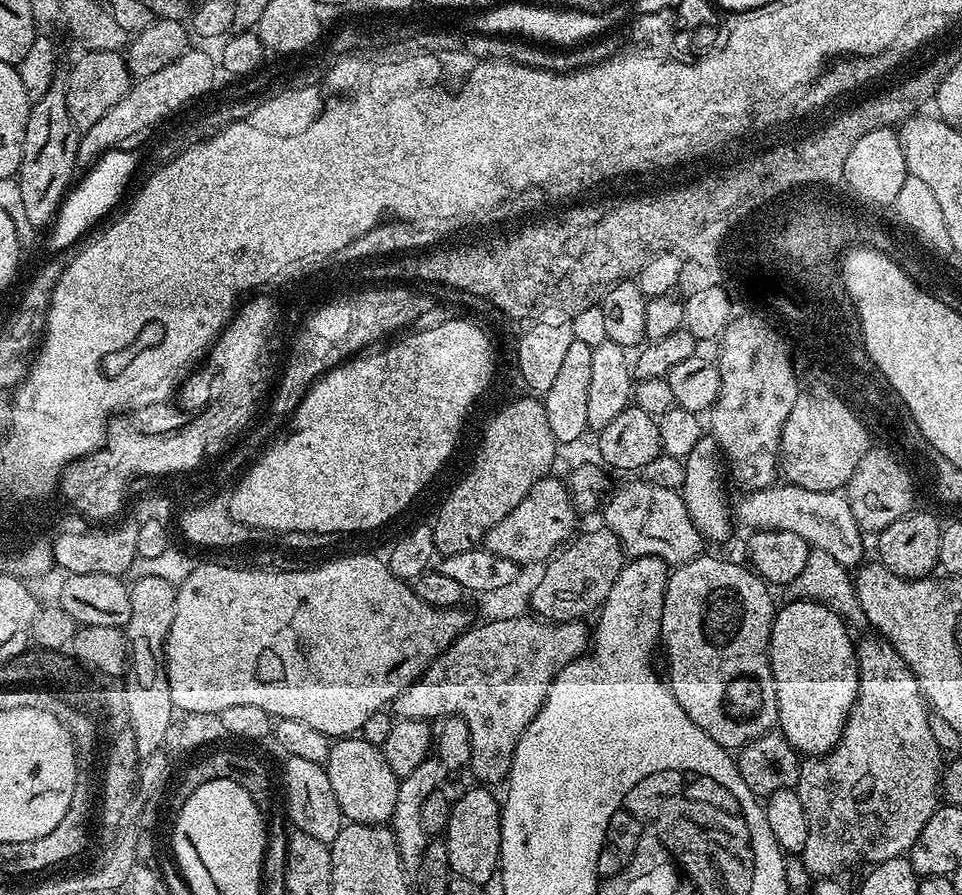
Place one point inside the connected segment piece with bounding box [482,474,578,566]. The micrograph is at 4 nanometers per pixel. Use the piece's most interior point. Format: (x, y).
(539, 525)

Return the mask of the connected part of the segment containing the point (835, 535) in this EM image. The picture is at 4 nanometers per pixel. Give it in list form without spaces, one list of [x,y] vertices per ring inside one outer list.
[[[777,482],[770,488],[759,488],[756,492],[741,495],[740,505],[735,505],[734,512],[748,530],[790,530],[790,534],[798,534],[813,549],[830,554],[834,562],[849,570],[859,569],[864,556],[864,536],[860,523],[854,518],[854,510],[850,510],[850,502],[843,491],[827,492],[826,490],[806,490],[797,484]]]

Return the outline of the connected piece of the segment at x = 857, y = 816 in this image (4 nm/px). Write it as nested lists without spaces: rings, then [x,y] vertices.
[[[883,638],[875,639],[859,641],[856,650],[856,665],[860,668],[858,694],[848,715],[848,721],[844,723],[844,733],[840,736],[840,741],[836,743],[831,752],[825,752],[819,758],[805,759],[800,765],[795,790],[798,798],[802,798],[802,806],[806,809],[806,823],[810,826],[809,834],[806,837],[806,850],[802,854],[802,859],[808,871],[816,878],[828,878],[833,874],[840,874],[836,872],[842,871],[843,868],[852,868],[855,864],[871,866],[886,862],[895,856],[907,854],[914,846],[918,834],[922,834],[922,826],[926,826],[926,822],[930,822],[930,814],[934,814],[942,796],[942,769],[945,767],[946,760],[938,742],[934,742],[934,734],[930,731],[930,718],[928,717],[930,705],[925,700],[924,692],[920,689],[920,684],[914,678],[914,674],[908,669],[908,663],[897,654],[894,646],[890,646]]]

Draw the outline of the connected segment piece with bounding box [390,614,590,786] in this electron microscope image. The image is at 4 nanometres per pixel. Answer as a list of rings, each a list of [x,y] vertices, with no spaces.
[[[527,614],[528,616],[508,616],[505,620],[488,620],[485,624],[480,624],[469,627],[467,630],[461,632],[457,640],[438,657],[437,660],[432,661],[428,665],[423,674],[413,682],[406,690],[400,692],[399,698],[393,700],[390,708],[397,717],[408,718],[413,715],[412,700],[432,700],[432,712],[436,718],[443,718],[445,716],[462,716],[466,722],[466,726],[470,726],[470,746],[472,747],[472,763],[470,765],[470,772],[477,776],[479,783],[484,786],[496,786],[499,782],[507,781],[508,772],[512,768],[512,759],[514,758],[514,750],[518,746],[518,742],[522,738],[522,734],[530,726],[530,722],[534,722],[534,718],[538,714],[538,710],[544,705],[546,694],[550,690],[550,686],[554,682],[554,678],[564,669],[570,662],[580,659],[585,655],[590,648],[590,628],[586,626],[587,623],[579,620],[562,621],[560,623],[551,620],[541,620],[535,615]]]

